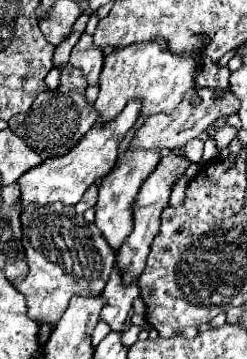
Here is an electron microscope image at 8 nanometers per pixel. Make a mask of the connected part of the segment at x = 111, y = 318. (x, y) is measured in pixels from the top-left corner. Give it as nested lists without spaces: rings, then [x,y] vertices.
[[[113,269],[111,279],[109,279],[109,283],[103,291],[103,297],[105,297],[107,305],[101,311],[101,321],[105,321],[111,327],[111,331],[123,333],[123,325],[125,325],[129,313],[131,313],[131,303],[133,303],[135,297],[139,297],[137,283],[125,287],[121,283],[119,271]]]

